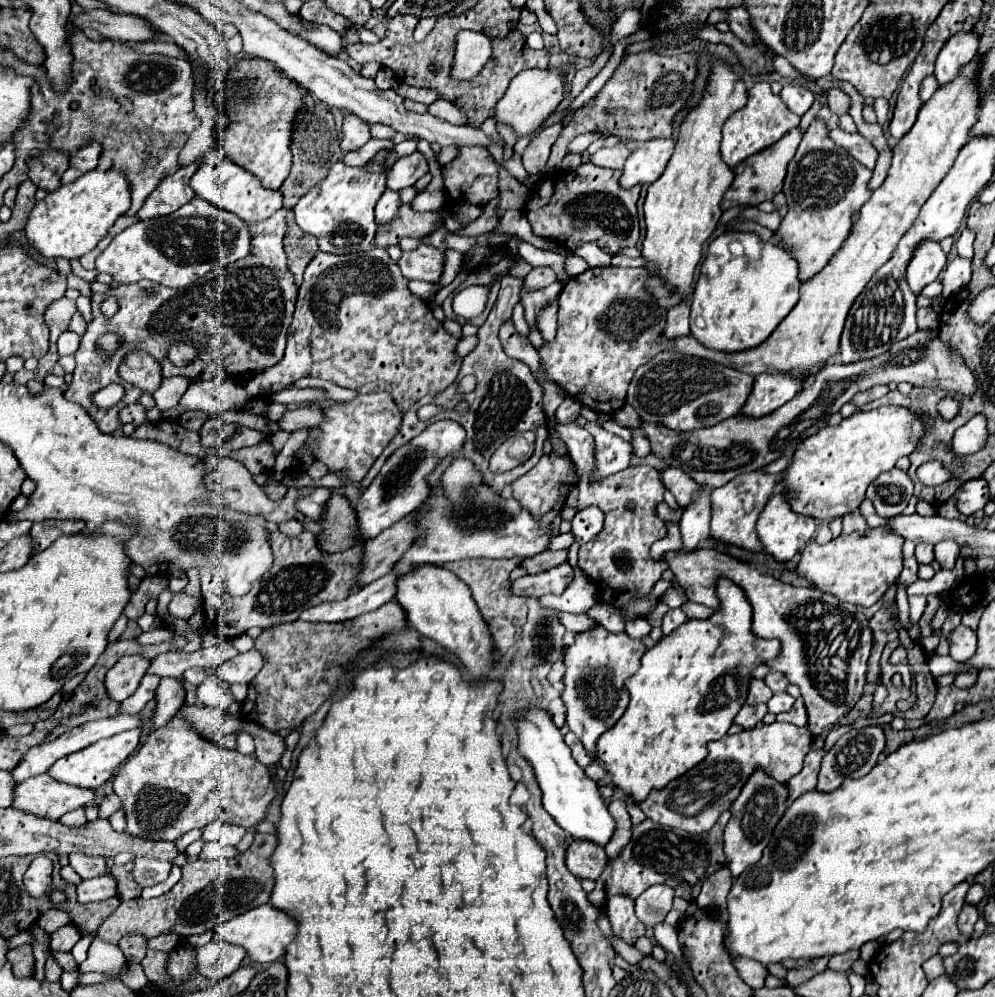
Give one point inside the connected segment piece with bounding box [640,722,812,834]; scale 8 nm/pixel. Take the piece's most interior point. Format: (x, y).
(693, 802)

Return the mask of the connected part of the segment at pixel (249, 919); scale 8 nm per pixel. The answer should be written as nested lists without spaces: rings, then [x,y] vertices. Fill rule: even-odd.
[[[264,904],[264,906],[248,910],[240,916],[234,916],[232,920],[220,924],[214,932],[214,940],[244,948],[252,962],[270,964],[270,962],[278,960],[284,954],[284,948],[290,944],[290,940],[296,936],[296,932],[298,932],[298,926],[290,916],[286,916],[284,912],[276,910],[270,904]]]

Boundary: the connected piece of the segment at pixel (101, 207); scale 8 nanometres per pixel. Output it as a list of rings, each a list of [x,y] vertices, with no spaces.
[[[92,170],[72,184],[60,186],[56,192],[48,194],[36,202],[30,210],[24,234],[28,246],[34,248],[44,258],[66,258],[74,260],[88,254],[112,228],[118,216],[130,208],[130,184],[118,170]]]

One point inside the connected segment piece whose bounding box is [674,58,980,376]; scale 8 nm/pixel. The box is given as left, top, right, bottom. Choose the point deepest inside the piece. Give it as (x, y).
(808, 337)

